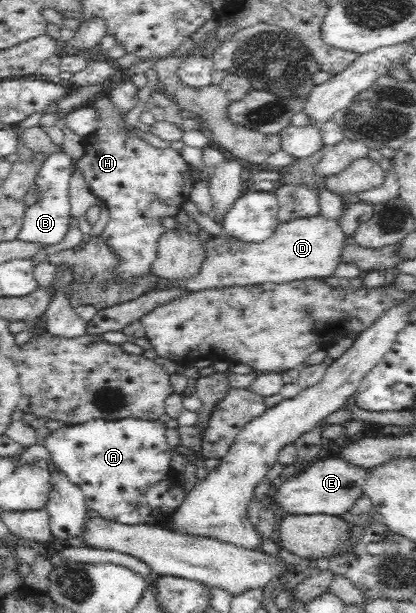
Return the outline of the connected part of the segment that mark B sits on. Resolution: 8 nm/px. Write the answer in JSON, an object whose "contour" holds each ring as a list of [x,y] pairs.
{"contour":[[[65,153],[54,154],[46,157],[34,180],[43,191],[43,199],[33,205],[27,206],[23,212],[23,221],[16,239],[30,244],[52,246],[58,244],[65,236],[70,220],[70,211],[67,197],[68,180],[74,173],[71,158]]]}

